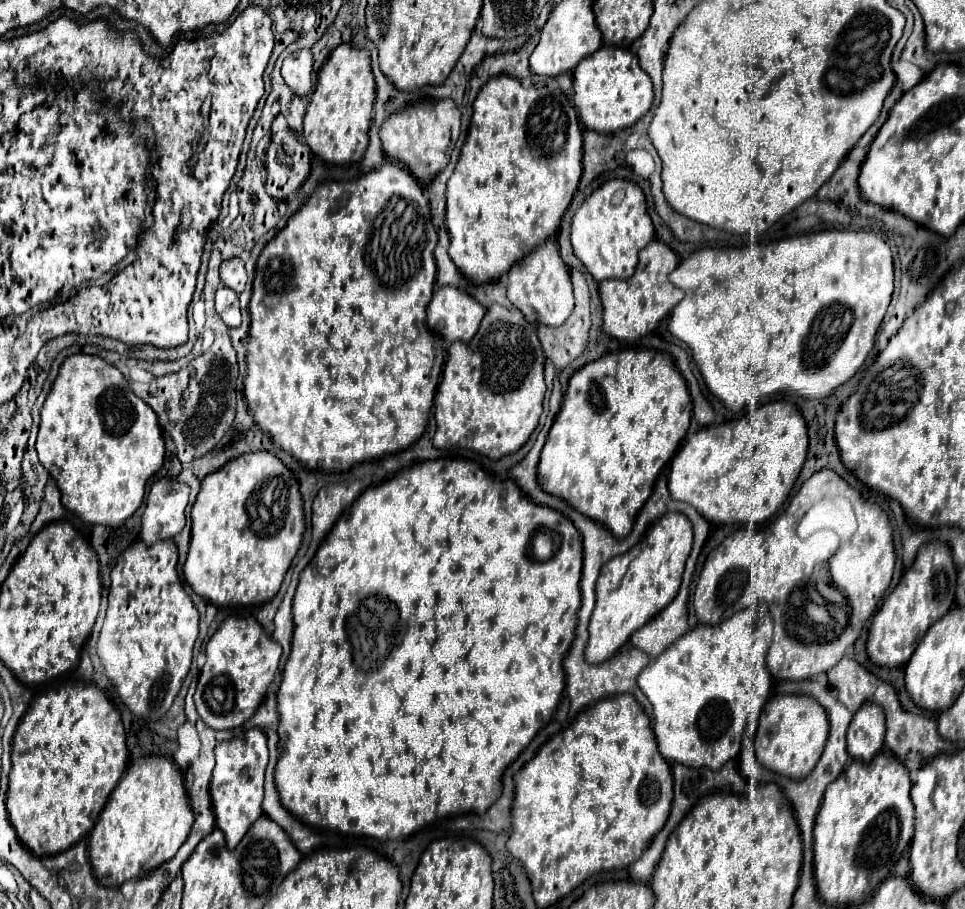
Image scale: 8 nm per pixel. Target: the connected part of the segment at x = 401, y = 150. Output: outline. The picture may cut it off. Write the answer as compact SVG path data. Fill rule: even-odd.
M424 100L390 114L382 128L380 140L386 156L404 164L418 180L434 178L450 162L450 154L460 134L460 110L452 100Z

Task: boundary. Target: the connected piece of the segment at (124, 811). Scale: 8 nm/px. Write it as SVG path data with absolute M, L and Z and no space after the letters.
M144 756L132 762L124 772L124 776L120 778L118 786L114 788L94 830L90 832L88 854L96 878L100 880L100 884L114 888L122 886L130 878L140 878L152 872L154 868L168 862L178 852L178 848L188 838L192 824L194 824L194 812L190 808L190 800L184 788L184 776L178 764L166 756Z

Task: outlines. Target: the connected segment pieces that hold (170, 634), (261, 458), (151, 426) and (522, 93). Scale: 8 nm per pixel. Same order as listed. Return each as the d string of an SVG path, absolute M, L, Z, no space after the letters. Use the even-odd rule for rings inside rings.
M138 540L126 548L112 570L108 610L96 644L122 702L132 714L148 720L158 720L170 710L188 674L198 636L198 610L184 592L176 566L178 548L172 540L152 546Z
M264 450L248 452L220 468L220 472L206 476L190 518L192 538L184 562L184 578L196 594L214 606L250 606L274 598L304 536L304 512L298 482L276 456ZM240 474L254 474L252 486L248 484L250 494L254 492L252 488L262 486L270 478L282 478L288 484L288 496L264 496L264 508L260 508L258 516L264 522L262 528L254 528L254 518L248 514L250 496L240 496Z
M76 354L62 362L46 396L36 452L40 464L56 480L64 508L76 512L84 522L116 528L140 508L146 494L146 482L164 462L164 440L156 412L130 390L128 380L114 366L98 356Z
M514 76L490 78L476 96L468 138L462 146L460 160L458 160L458 164L454 168L454 174L448 180L448 188L446 188L446 200L448 200L448 204L446 204L446 226L448 226L448 234L450 234L450 258L456 264L456 268L476 284L498 280L502 274L506 274L508 268L516 260L520 260L520 256L526 256L528 252L532 252L532 248L536 248L536 244L542 244L548 236L554 236L558 232L560 220L562 220L562 216L564 216L564 212L566 212L566 208L568 208L568 204L570 204L570 200L576 192L580 174L582 174L582 128L580 128L578 114L576 114L574 106L568 102L568 98L560 90L550 92L548 88L524 86Z

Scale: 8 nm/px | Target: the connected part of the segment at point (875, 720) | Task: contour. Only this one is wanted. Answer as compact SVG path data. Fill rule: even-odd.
M864 702L848 728L848 752L856 760L872 760L884 748L884 712L878 704Z

